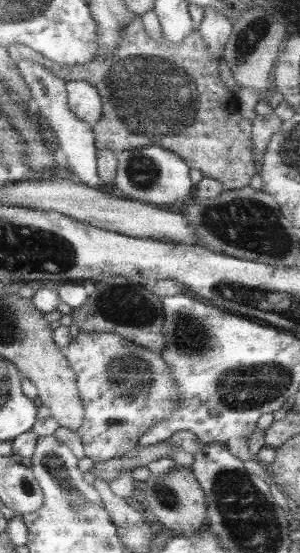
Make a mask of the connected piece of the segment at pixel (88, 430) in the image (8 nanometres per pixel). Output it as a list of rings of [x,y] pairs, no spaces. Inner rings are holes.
[[[79,333],[70,340],[63,356],[75,373],[77,394],[83,405],[83,418],[75,434],[79,437],[83,454],[93,462],[114,459],[131,451],[150,425],[171,414],[177,408],[175,405],[179,404],[179,393],[160,354],[115,333]]]

